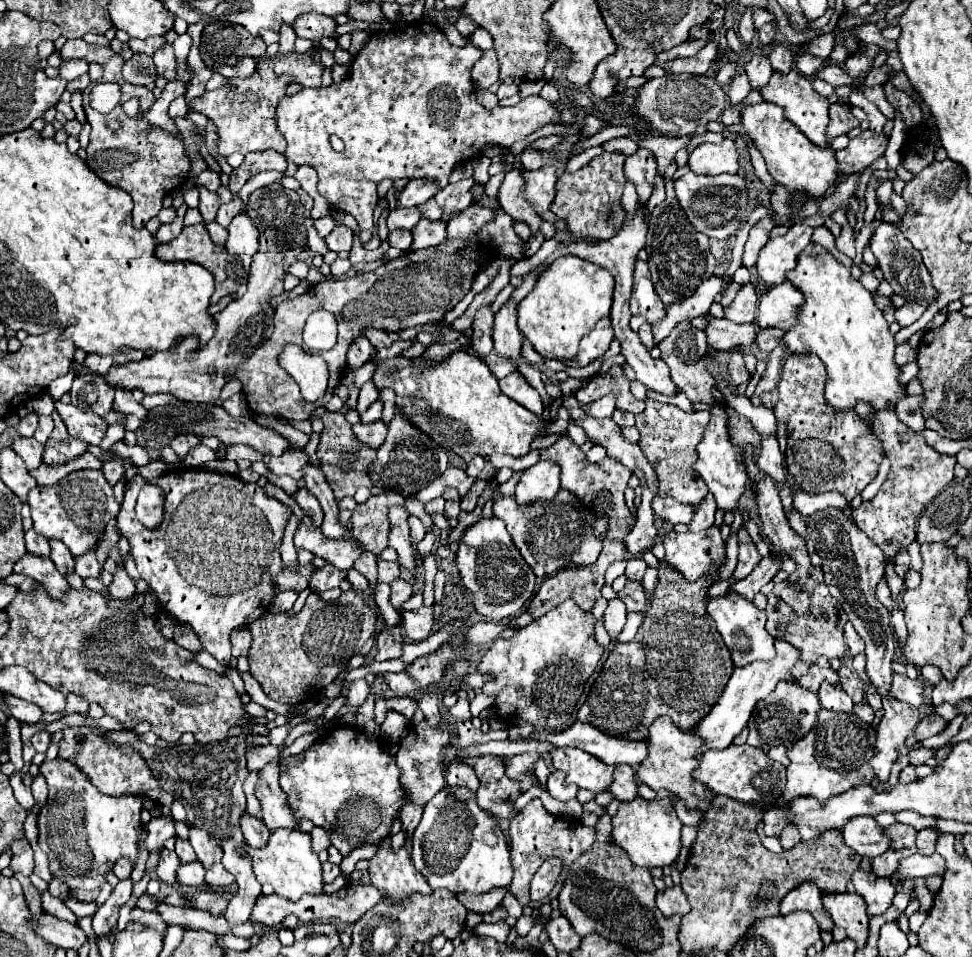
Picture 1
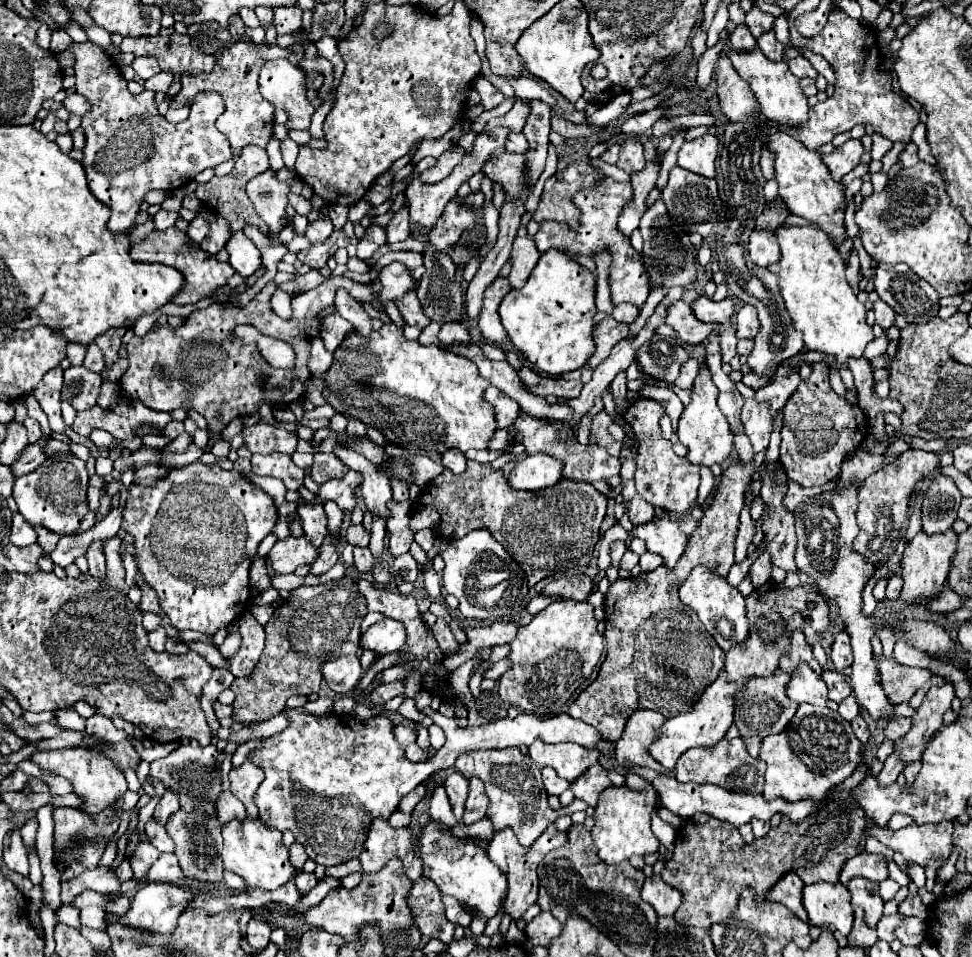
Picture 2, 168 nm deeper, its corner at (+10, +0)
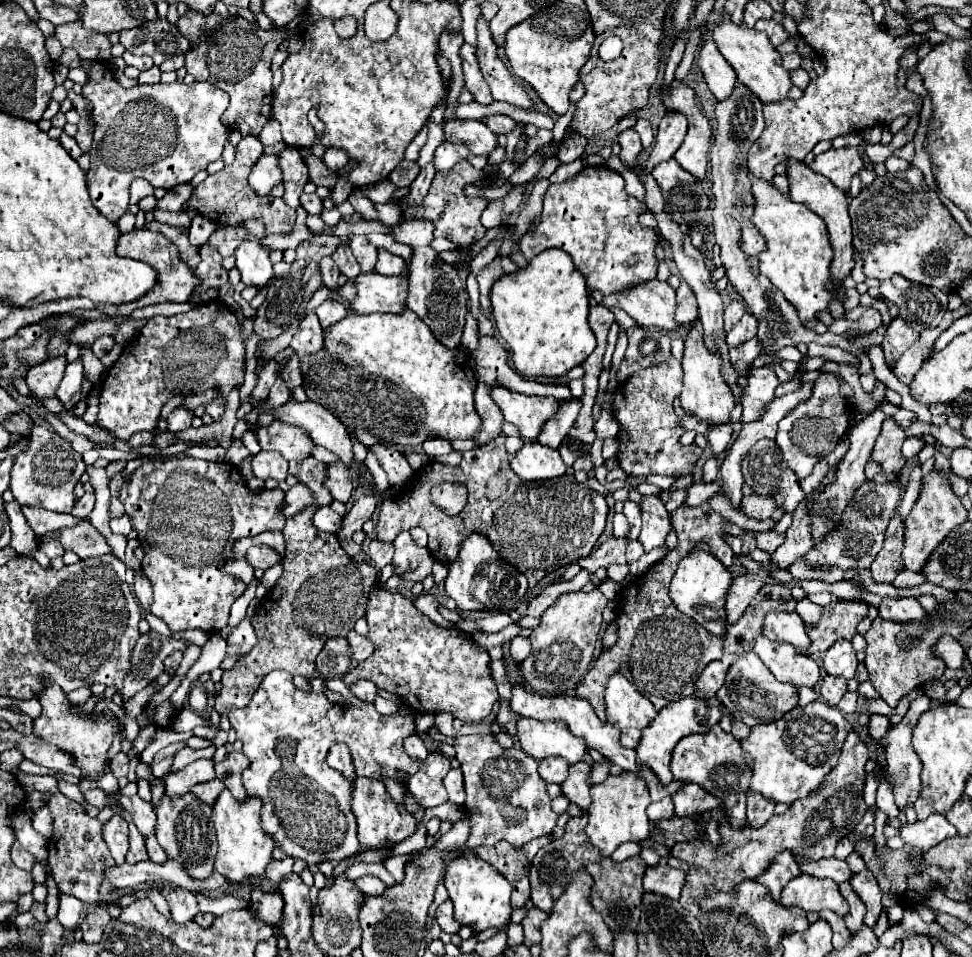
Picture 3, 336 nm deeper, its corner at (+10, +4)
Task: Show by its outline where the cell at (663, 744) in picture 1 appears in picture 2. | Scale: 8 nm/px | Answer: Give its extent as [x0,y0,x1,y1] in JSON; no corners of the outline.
[616,711,672,775]

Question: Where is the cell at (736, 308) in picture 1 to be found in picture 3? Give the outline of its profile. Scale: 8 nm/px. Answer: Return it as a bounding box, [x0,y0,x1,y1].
[676,281,698,325]

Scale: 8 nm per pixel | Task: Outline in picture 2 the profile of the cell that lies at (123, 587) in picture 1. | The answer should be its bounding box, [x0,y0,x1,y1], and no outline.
[86,541,106,581]

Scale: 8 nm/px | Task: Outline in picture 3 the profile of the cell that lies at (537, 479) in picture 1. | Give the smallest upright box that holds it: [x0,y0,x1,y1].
[510,441,566,481]

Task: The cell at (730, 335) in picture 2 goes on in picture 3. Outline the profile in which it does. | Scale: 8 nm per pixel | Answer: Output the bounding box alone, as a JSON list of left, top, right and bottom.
[724,301,746,331]

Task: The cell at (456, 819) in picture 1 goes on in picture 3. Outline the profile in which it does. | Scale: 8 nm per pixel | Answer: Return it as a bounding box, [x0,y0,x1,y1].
[444,855,512,933]

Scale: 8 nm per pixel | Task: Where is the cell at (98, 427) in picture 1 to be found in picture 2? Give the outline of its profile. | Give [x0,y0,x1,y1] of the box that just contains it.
[34,367,68,435]

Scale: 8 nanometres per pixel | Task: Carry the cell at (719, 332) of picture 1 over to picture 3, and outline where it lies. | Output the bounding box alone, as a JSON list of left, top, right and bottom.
[602,279,678,331]

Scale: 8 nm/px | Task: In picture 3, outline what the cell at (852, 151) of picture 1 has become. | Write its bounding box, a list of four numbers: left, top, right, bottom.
[808,147,864,193]

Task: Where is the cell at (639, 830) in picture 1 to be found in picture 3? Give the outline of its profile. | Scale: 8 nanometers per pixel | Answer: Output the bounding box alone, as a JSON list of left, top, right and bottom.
[586,773,650,857]

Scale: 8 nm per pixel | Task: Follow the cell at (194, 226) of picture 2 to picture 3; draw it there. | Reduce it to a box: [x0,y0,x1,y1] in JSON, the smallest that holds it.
[190,215,216,247]

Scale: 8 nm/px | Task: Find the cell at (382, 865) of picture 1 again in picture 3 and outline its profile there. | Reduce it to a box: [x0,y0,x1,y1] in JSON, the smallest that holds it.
[352,779,416,849]

